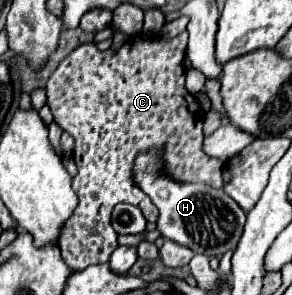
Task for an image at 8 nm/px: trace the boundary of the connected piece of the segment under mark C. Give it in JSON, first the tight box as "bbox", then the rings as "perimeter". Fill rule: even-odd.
{"bbox":[45,32,223,270],"perimeter":[[[187,32],[167,40],[155,34],[139,34],[129,38],[119,50],[99,50],[95,44],[83,44],[69,52],[51,72],[45,88],[47,106],[51,108],[55,122],[75,138],[73,160],[79,170],[79,174],[73,178],[73,190],[79,194],[79,206],[75,208],[59,238],[63,260],[71,270],[83,270],[91,264],[109,262],[111,252],[117,248],[117,234],[111,228],[111,212],[119,202],[143,208],[145,220],[157,222],[155,204],[151,204],[151,198],[139,190],[131,178],[133,158],[139,152],[149,148],[163,148],[163,164],[173,180],[203,182],[213,188],[223,188],[223,162],[207,156],[201,150],[205,112],[199,100],[185,90],[185,50]]]}

